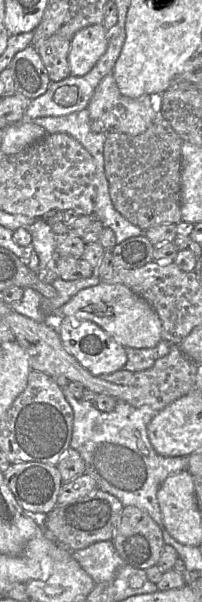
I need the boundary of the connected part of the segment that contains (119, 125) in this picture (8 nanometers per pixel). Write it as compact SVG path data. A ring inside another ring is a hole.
M112 73L99 82L89 101L87 110L91 120L102 121L105 133L116 132L138 135L145 132L153 122L156 113L160 112L161 94L142 95L137 98L121 94Z

